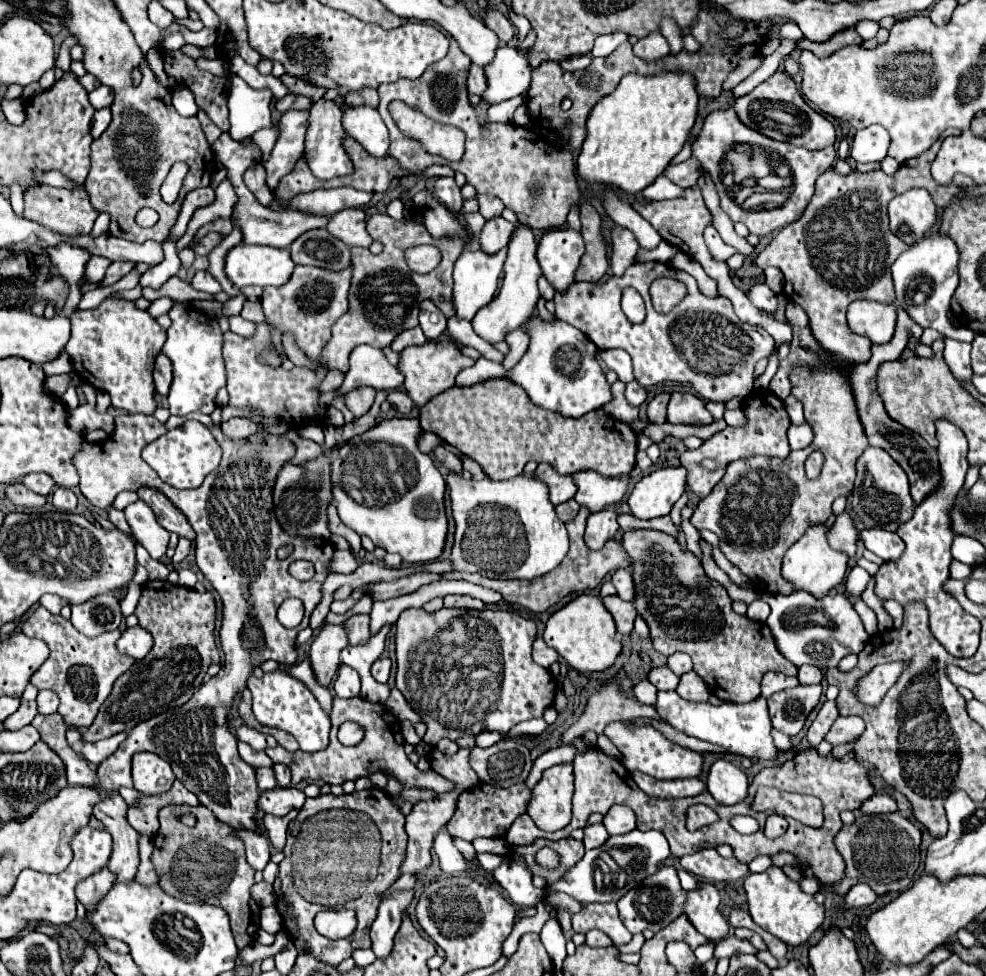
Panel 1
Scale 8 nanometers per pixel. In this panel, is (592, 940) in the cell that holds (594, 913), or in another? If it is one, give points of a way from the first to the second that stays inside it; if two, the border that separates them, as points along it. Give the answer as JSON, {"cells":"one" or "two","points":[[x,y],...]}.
{"cells":"two","points":[[586,935],[591,930],[599,929],[601,930],[601,932],[607,934],[609,938],[611,938],[611,940],[613,941],[613,945]]}

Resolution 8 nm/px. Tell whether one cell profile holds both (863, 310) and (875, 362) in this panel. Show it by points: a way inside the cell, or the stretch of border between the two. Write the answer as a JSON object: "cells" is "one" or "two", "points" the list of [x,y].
{"cells":"two","points":[[872,345],[883,345],[891,341],[891,338],[893,337],[896,328],[896,305]]}

